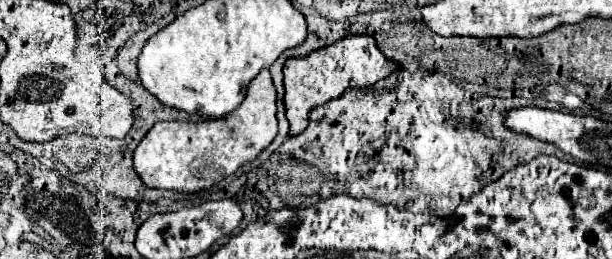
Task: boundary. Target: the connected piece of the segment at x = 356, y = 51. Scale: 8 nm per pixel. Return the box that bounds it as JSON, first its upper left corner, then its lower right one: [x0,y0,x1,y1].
[284,35,398,135]

